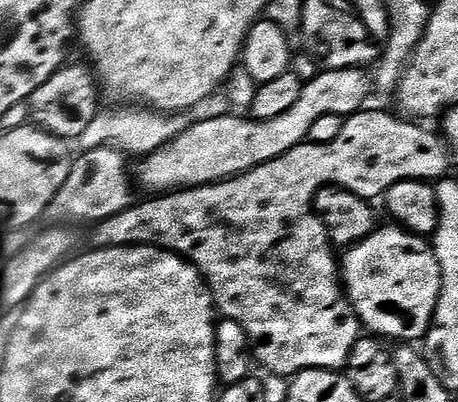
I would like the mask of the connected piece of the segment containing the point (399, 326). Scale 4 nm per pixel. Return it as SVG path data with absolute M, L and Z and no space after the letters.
M399 225L377 226L376 231L358 245L347 248L342 255L342 282L348 299L352 303L361 324L368 327L373 336L396 341L417 341L427 336L436 302L440 296L440 266L436 252L427 238L414 235Z

